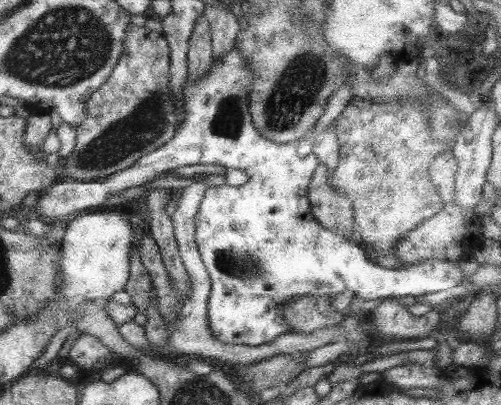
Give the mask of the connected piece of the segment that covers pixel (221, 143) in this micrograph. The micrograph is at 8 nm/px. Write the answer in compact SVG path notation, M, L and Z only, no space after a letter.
M237 47L225 52L220 59L212 61L208 73L194 82L185 81L181 91L182 114L185 115L176 133L170 141L157 150L141 155L131 167L117 171L101 180L58 181L39 194L35 213L31 216L62 219L66 215L83 211L90 207L103 205L107 196L118 195L123 189L143 185L159 174L183 165L221 165L228 169L239 169L247 175L247 180L240 186L231 187L223 183L208 187L204 191L198 213L195 215L194 237L197 251L210 279L207 296L207 329L211 335L226 345L254 347L263 345L277 336L291 331L283 319L283 304L291 302L301 295L333 297L341 291L351 291L353 295L364 299L383 299L391 297L417 297L435 291L443 291L464 282L463 273L457 262L431 259L397 269L385 269L369 261L363 250L353 240L343 239L340 235L321 227L311 217L308 205L308 187L315 167L319 163L309 153L305 157L297 155L298 140L287 144L277 144L257 133L249 116L247 93L252 82L252 69L244 63L244 57Z

